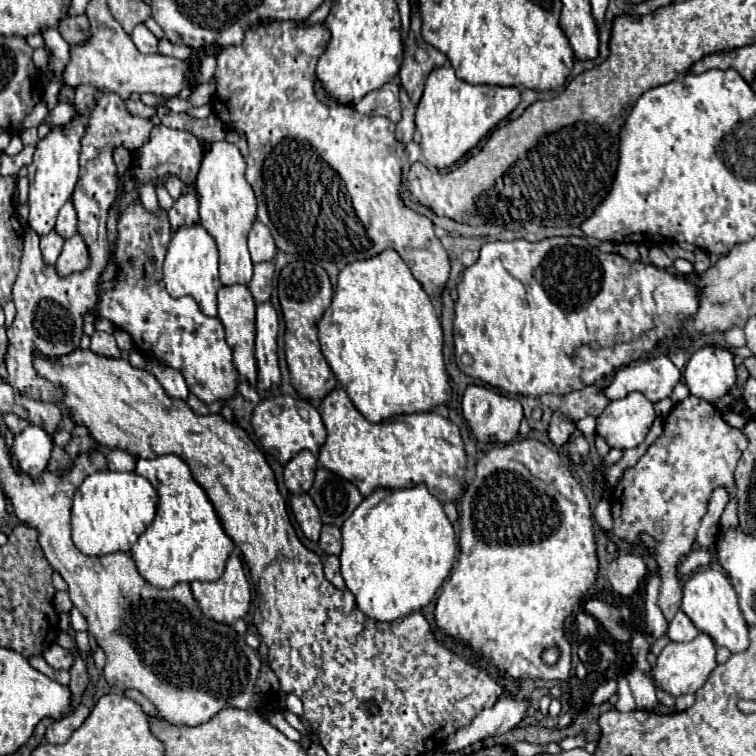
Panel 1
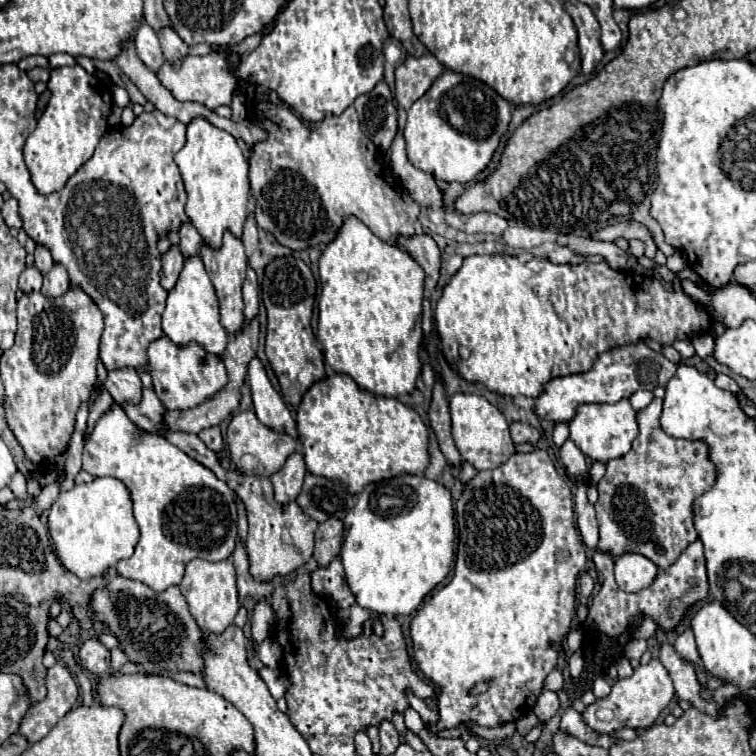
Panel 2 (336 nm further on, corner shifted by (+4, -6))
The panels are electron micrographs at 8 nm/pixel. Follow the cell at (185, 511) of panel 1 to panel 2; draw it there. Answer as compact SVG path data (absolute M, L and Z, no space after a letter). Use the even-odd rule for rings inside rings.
M113 404L85 442L83 470L93 476L119 478L131 492L141 538L133 556L117 564L121 576L163 592L183 580L189 560L203 558L219 562L231 556L237 540L233 490L209 468L167 442L167 438L159 434L141 434L121 406Z

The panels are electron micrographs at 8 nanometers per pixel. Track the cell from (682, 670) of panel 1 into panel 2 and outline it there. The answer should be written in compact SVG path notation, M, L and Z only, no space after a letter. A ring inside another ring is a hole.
M651 660L645 666L639 666L631 678L621 678L613 684L611 694L603 700L597 700L593 706L589 706L583 712L583 718L587 722L587 726L591 726L593 730L601 732L601 734L609 734L611 730L617 728L649 728L659 714L667 708L667 704L673 700L675 690L673 690L673 682L669 678L669 672L665 670L665 666L659 660Z

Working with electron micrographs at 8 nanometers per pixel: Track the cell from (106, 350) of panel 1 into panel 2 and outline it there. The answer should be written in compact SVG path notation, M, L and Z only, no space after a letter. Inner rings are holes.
M117 368L117 372L107 372L105 388L117 404L137 402L141 398L141 380L133 368Z

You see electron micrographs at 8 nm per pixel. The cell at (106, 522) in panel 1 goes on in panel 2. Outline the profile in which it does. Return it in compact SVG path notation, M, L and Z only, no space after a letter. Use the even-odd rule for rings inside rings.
M105 476L59 494L49 510L49 534L61 564L71 574L81 580L101 576L107 568L115 568L119 560L129 558L139 540L129 490L121 480Z

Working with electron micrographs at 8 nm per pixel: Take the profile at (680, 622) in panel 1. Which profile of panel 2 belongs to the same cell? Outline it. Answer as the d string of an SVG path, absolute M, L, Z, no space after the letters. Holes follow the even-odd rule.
M685 628L679 636L677 636L677 642L675 642L675 650L677 654L691 662L691 664L699 664L701 658L697 654L697 646L695 646L695 636L693 636L693 630L691 628Z

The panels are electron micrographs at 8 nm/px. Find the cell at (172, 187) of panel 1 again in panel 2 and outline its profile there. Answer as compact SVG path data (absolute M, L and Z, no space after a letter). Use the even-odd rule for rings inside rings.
M183 222L179 226L179 248L185 258L197 254L201 242L203 242L203 238L199 236L199 232L195 230L195 226L191 222Z

